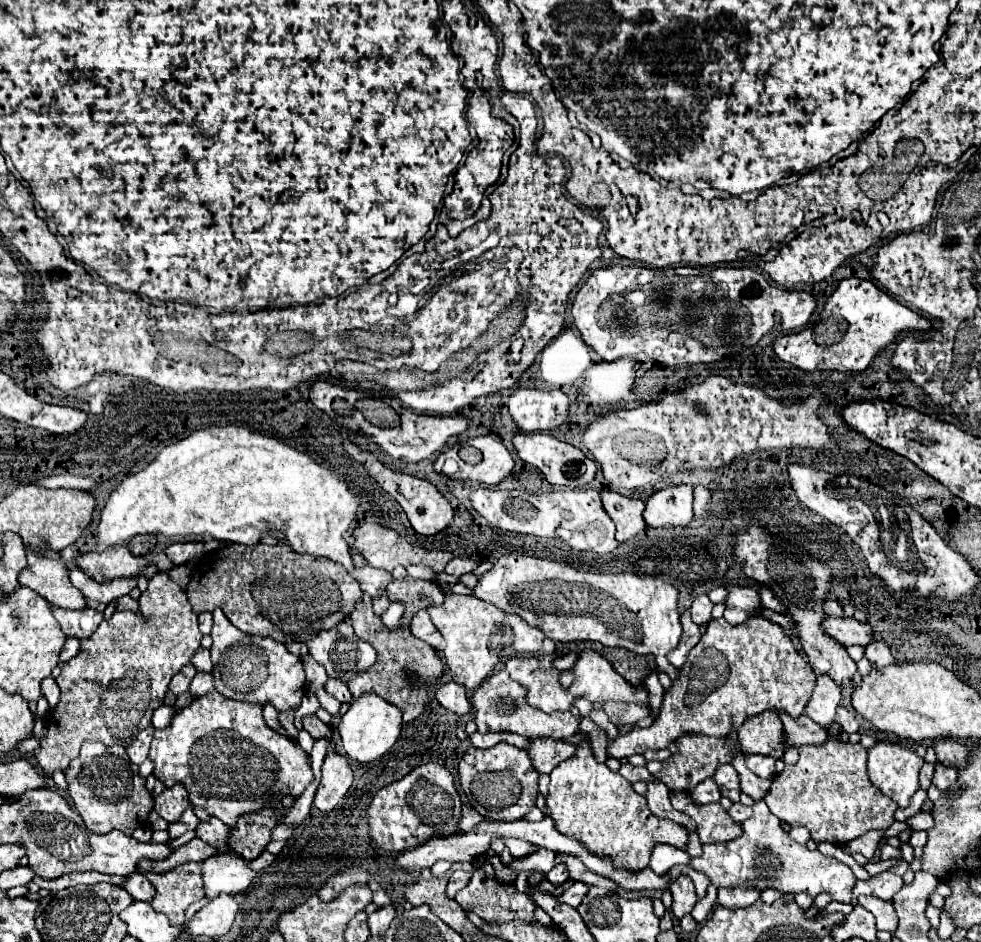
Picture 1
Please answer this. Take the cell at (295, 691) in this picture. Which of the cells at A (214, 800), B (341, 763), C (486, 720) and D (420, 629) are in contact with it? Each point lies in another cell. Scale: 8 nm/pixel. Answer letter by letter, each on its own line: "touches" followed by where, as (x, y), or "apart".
A: touches (237, 700)
B: apart
C: apart
D: apart

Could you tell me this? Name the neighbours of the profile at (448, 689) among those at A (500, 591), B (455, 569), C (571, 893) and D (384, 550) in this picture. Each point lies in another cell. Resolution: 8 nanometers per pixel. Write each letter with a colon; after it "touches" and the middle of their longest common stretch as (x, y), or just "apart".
A: apart
B: apart
C: apart
D: apart

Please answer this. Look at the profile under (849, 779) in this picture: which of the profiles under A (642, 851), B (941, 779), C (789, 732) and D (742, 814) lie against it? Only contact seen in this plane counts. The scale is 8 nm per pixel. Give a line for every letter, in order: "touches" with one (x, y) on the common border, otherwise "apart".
A: apart
B: apart
C: touches (813, 743)
D: apart

